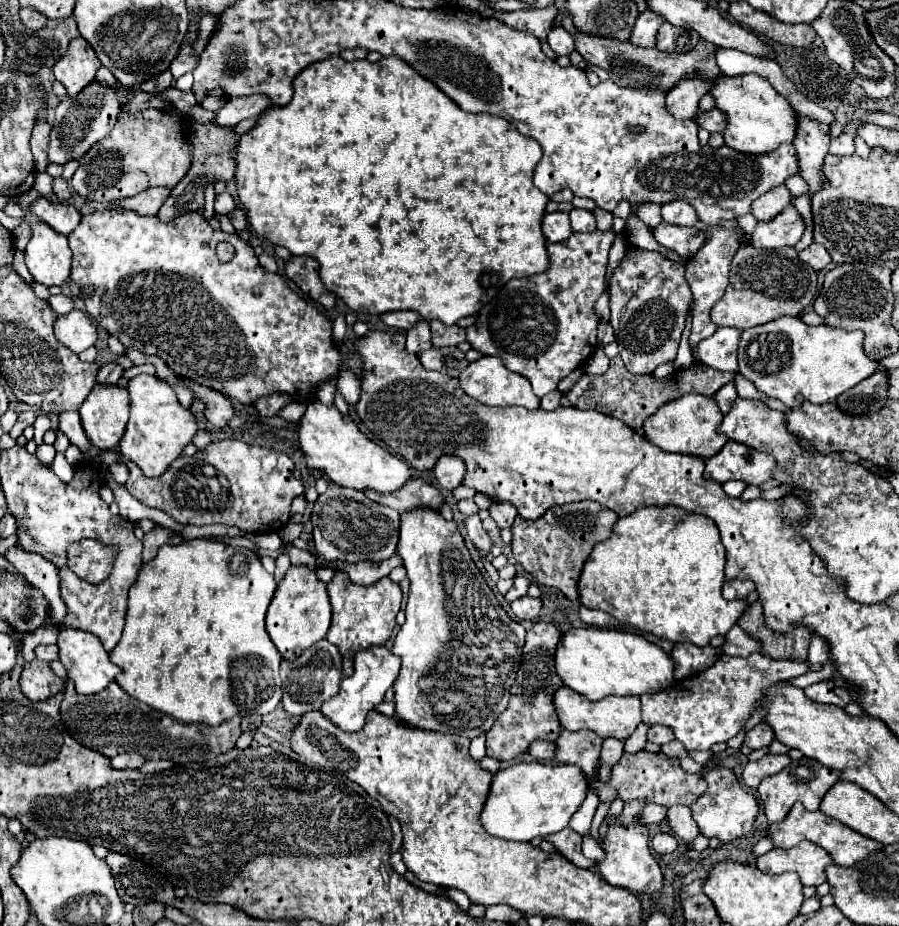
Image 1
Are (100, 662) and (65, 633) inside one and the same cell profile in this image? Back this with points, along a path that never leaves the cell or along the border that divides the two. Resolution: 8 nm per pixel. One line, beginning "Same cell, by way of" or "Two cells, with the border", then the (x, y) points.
Same cell, by way of (102, 659)

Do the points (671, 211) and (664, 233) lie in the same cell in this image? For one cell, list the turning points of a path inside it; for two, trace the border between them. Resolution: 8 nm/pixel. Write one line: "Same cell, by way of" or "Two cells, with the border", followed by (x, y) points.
Two cells, with the border (663, 221), (667, 222), (668, 224), (675, 224), (676, 226), (692, 227)

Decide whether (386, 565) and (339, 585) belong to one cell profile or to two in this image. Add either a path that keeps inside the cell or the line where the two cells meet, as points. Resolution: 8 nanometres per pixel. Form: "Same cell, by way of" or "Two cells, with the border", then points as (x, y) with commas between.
Two cells, with the border (335, 569), (343, 570), (352, 582), (359, 585), (369, 586), (382, 578), (388, 577)

